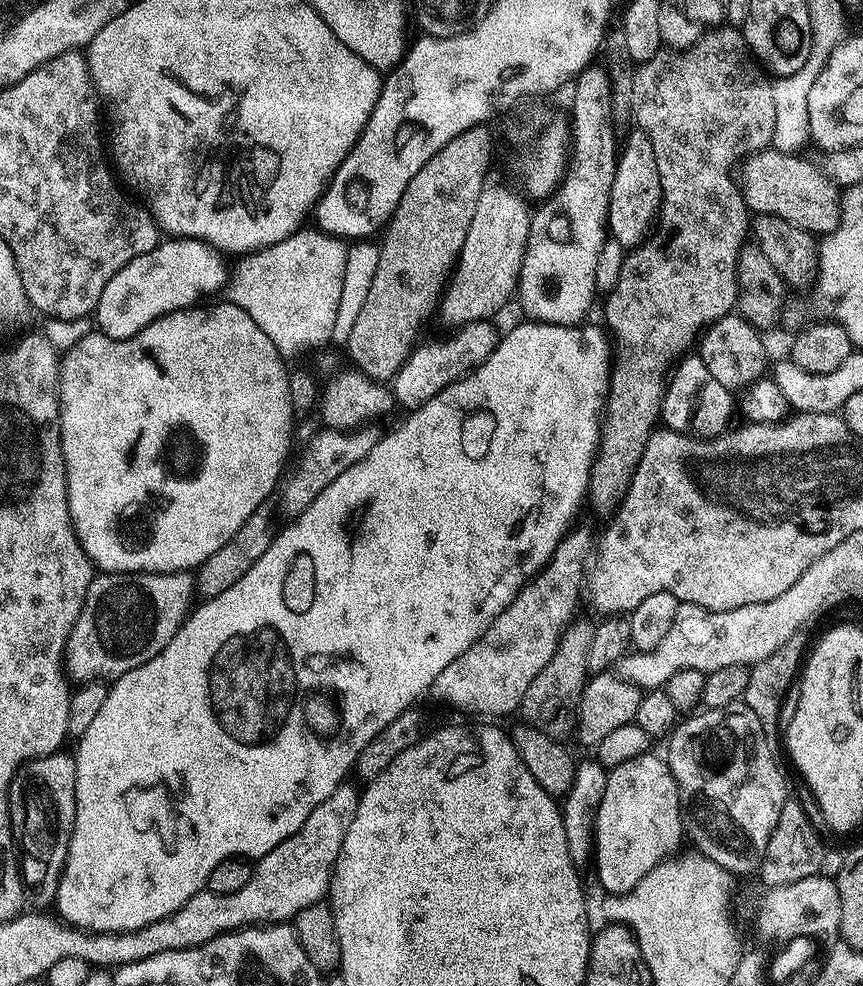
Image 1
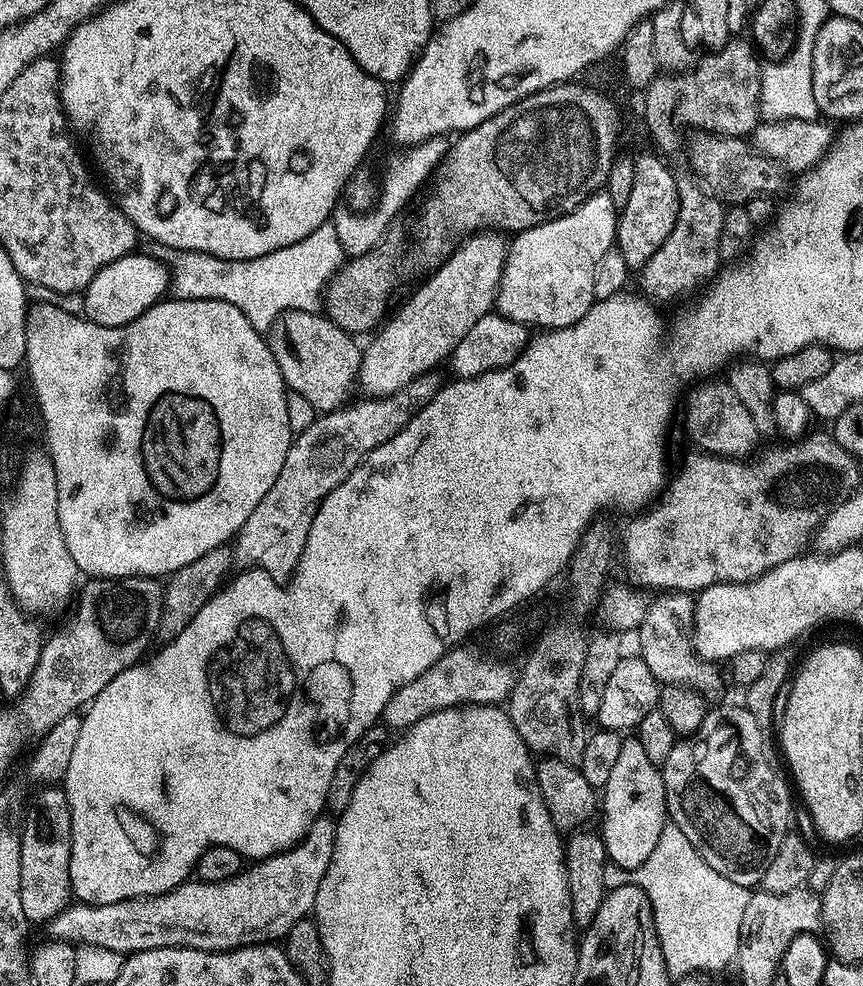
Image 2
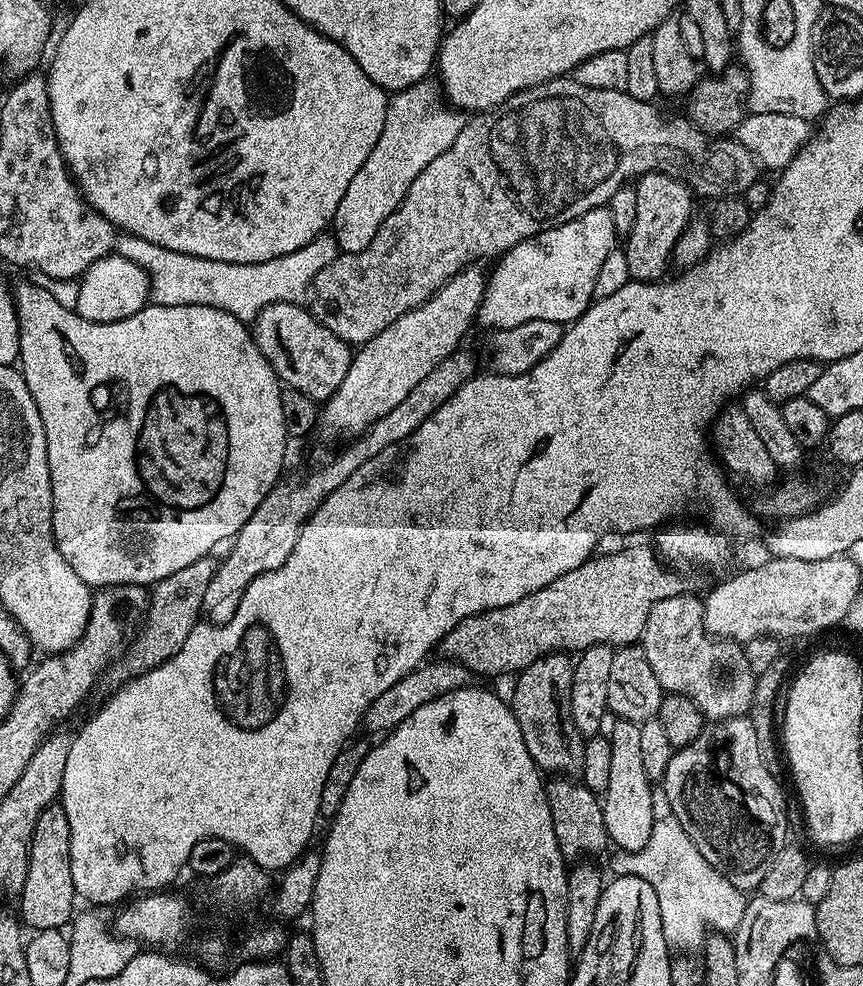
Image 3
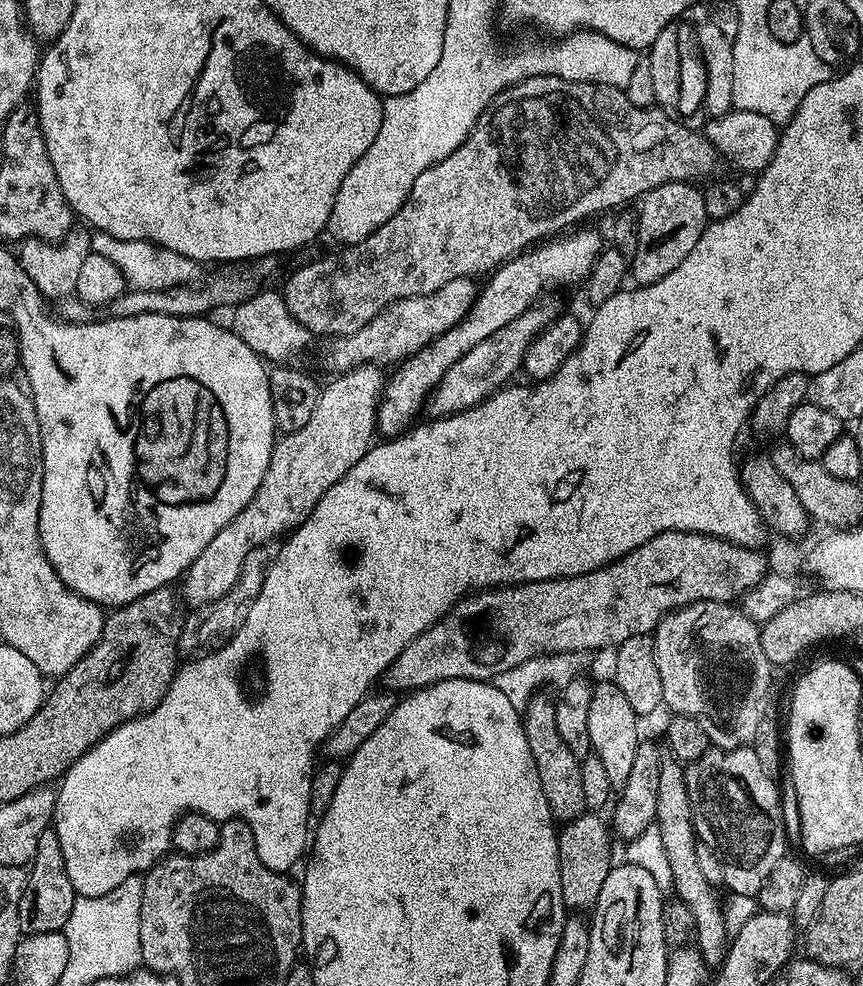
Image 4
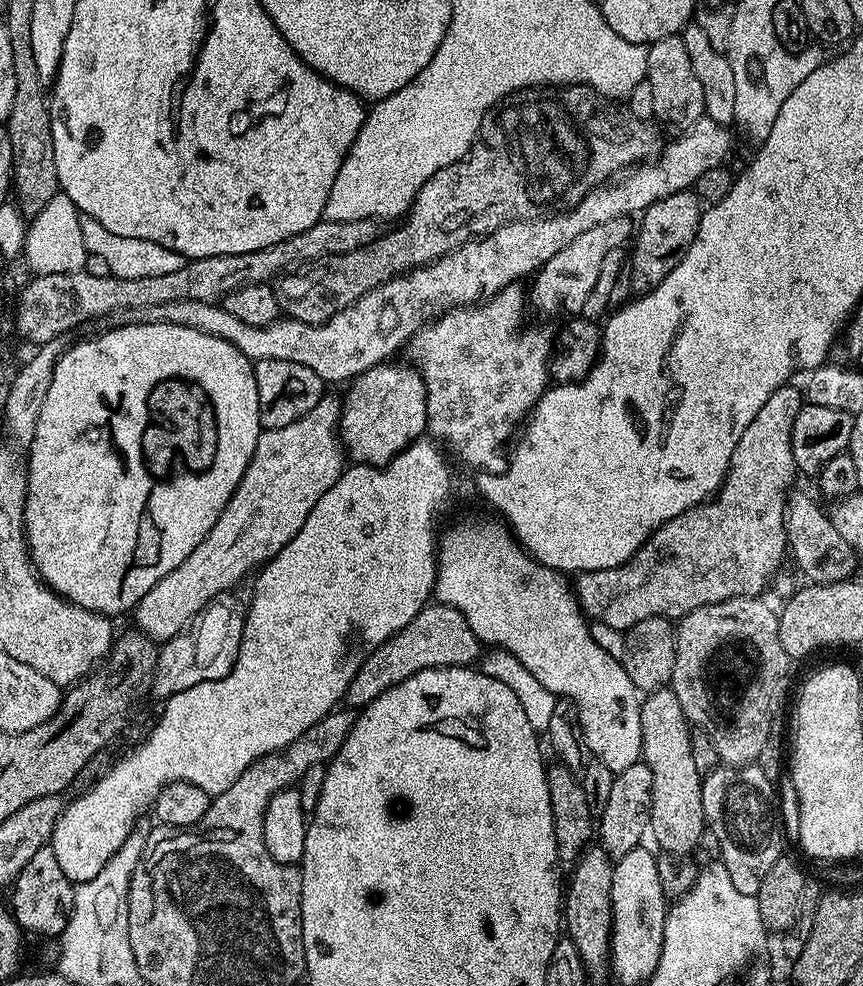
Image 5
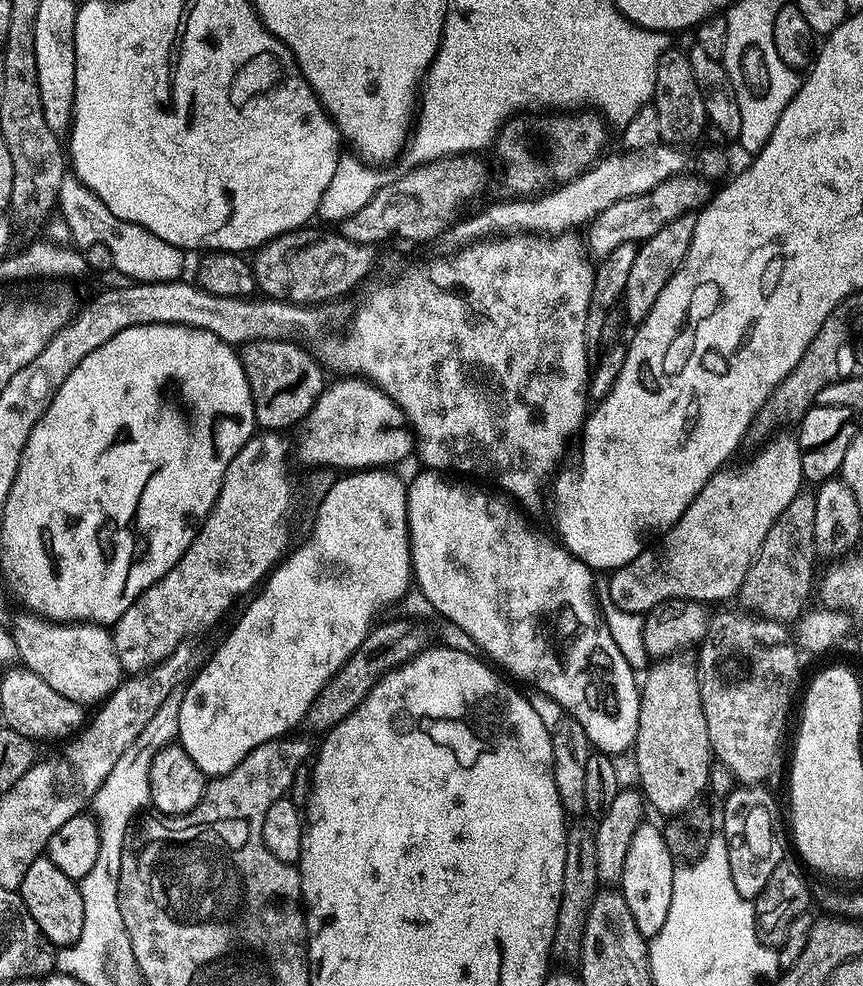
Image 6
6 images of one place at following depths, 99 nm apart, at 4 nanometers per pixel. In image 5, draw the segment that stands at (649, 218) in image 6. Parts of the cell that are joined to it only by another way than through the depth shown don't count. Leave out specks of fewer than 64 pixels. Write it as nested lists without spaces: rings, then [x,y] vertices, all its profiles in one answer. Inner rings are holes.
[[[631,216],[622,218],[610,218],[610,222],[602,222],[599,226],[594,226],[591,230],[570,242],[550,262],[546,262],[540,267],[540,271],[535,273],[531,281],[530,304],[536,308],[541,308],[544,312],[552,312],[555,308],[565,308],[568,314],[583,313],[586,306],[586,298],[590,298],[590,290],[598,282],[598,274],[602,274],[602,266],[606,258],[613,255],[624,243],[627,245],[634,236],[634,220]]]

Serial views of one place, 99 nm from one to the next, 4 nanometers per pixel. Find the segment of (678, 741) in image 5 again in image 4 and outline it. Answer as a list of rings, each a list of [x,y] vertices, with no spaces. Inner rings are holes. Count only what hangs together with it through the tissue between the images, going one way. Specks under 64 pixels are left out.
[[[665,759],[664,764],[661,765],[658,774],[658,806],[656,807],[655,827],[659,828],[662,834],[662,846],[666,846],[666,858],[670,858],[675,895],[686,902],[692,915],[698,951],[704,957],[705,965],[719,966],[724,963],[724,955],[728,953],[730,929],[724,921],[721,897],[718,898],[712,893],[715,892],[713,885],[709,884],[706,874],[702,874],[696,831],[692,825],[690,794],[686,790],[684,774],[685,769],[675,759]]]

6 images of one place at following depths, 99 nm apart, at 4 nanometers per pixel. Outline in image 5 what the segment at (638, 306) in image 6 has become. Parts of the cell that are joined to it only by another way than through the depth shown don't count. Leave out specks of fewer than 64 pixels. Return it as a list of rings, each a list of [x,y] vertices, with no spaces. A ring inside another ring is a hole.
[[[689,190],[670,194],[670,198],[662,198],[654,202],[639,217],[638,227],[634,232],[634,243],[631,245],[632,257],[632,290],[633,293],[643,294],[652,292],[682,262],[686,250],[690,250],[690,242],[698,234],[702,201],[695,191]]]

